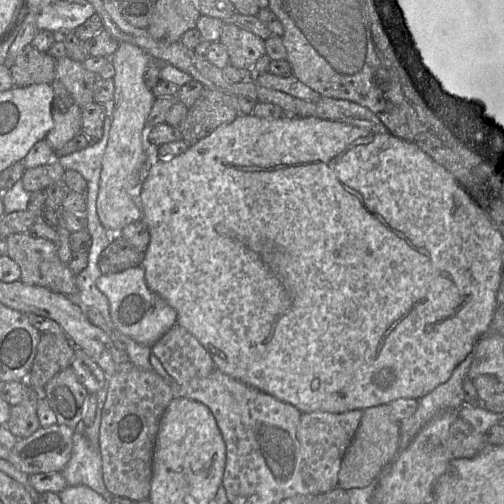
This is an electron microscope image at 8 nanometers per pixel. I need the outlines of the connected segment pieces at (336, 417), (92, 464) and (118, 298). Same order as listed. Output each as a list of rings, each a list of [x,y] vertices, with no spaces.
[[[363,410],[343,413],[313,411],[302,413],[297,427],[297,438],[303,457],[303,476],[311,494],[328,492],[338,486],[338,473],[344,454],[361,422]]]
[[[81,426],[79,429],[75,429],[71,458],[61,473],[69,486],[85,485],[103,496],[105,499],[110,500],[111,497],[113,497],[107,490],[103,481],[100,447],[98,446],[98,448],[95,448],[88,441],[84,434],[84,428]]]
[[[142,266],[118,273],[102,274],[96,280],[96,286],[109,301],[110,317],[115,328],[141,345],[151,347],[177,323],[177,311],[149,289]]]

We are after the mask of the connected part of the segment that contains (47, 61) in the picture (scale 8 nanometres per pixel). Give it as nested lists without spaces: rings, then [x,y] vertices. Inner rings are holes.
[[[28,44],[10,66],[10,72],[17,87],[51,84],[56,79],[56,60]]]

